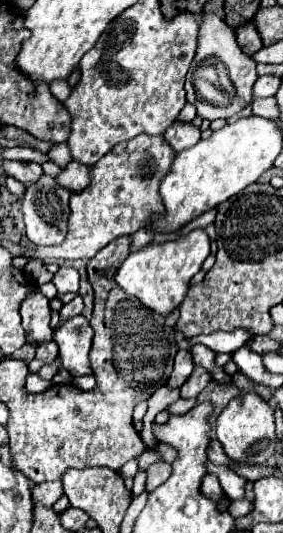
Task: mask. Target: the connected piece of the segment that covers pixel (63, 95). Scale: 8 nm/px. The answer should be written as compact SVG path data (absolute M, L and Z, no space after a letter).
M55 79L55 83L51 83L49 89L51 89L51 93L53 93L59 101L67 99L67 95L69 95L69 91L71 91L69 83L67 83L67 81L59 81L59 79Z

